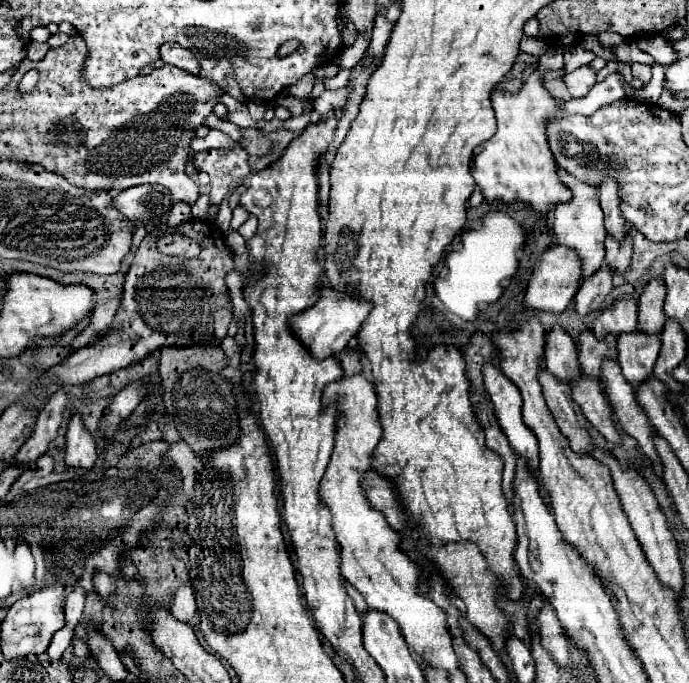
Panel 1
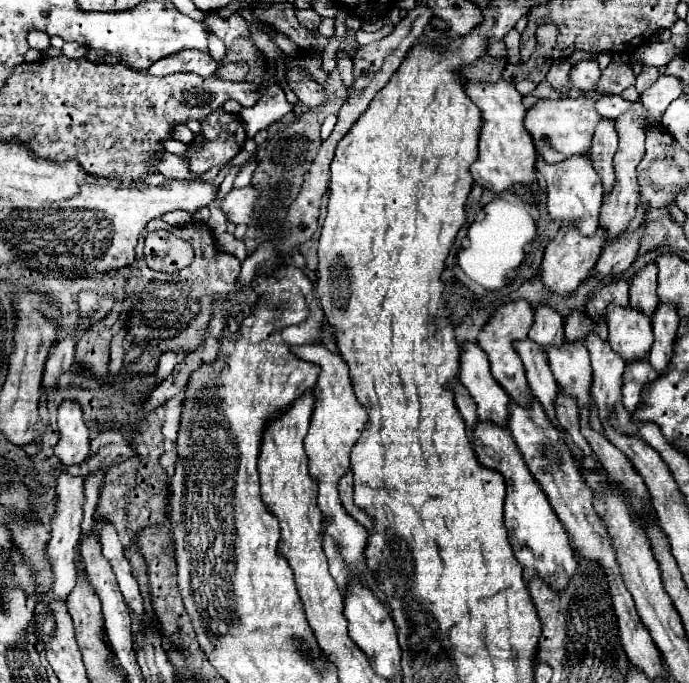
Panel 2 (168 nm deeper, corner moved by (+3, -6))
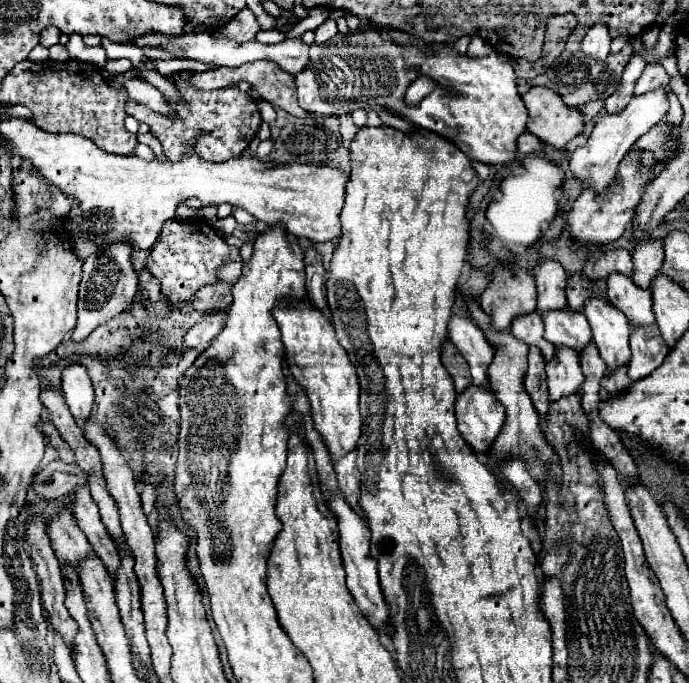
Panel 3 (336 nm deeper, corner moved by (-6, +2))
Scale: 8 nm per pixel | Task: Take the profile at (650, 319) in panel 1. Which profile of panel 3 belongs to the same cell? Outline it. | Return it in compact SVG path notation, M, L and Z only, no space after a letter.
M659 239L641 241L633 251L633 283L641 289L649 289L651 281L663 267L663 243Z

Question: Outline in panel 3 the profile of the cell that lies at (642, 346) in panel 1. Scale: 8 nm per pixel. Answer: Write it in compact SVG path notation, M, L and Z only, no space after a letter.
M611 273L611 277L607 279L607 297L613 307L625 313L633 329L649 327L655 323L651 291L635 287L629 277L621 277L621 273Z

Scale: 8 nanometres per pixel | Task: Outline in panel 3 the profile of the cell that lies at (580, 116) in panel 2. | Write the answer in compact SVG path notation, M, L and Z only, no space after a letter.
M531 87L523 95L529 111L527 131L539 137L543 143L565 149L571 139L583 133L585 113L581 107L569 107L563 99L547 87Z

